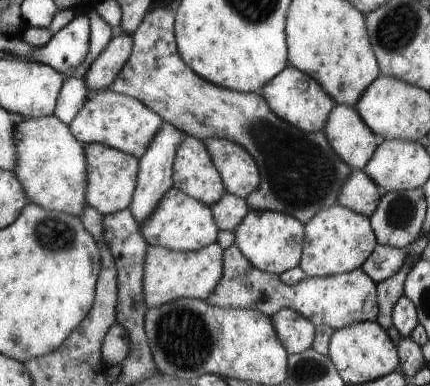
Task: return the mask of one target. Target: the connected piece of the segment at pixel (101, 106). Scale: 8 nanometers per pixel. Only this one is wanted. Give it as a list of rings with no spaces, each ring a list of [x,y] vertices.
[[[108,89],[91,94],[68,127],[72,135],[84,144],[101,143],[140,158],[146,153],[150,141],[160,131],[162,123],[165,121],[160,115],[140,100]]]

